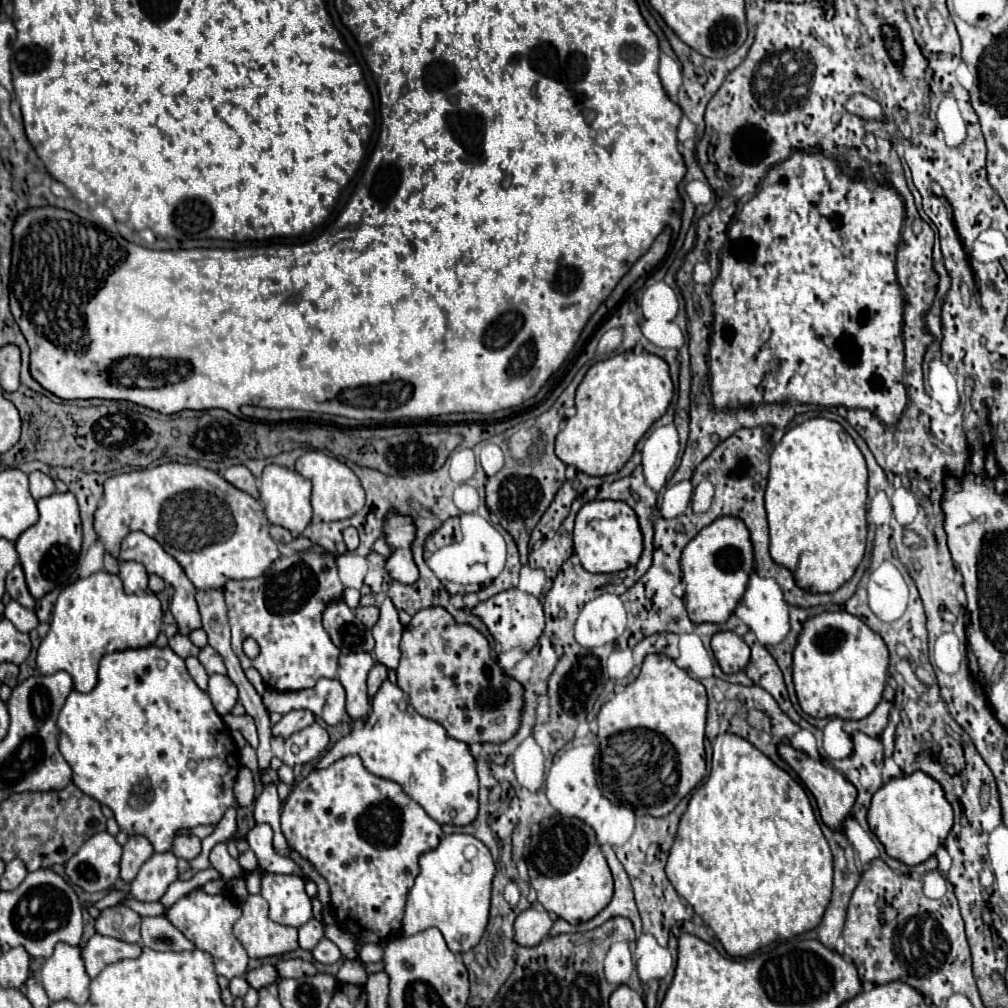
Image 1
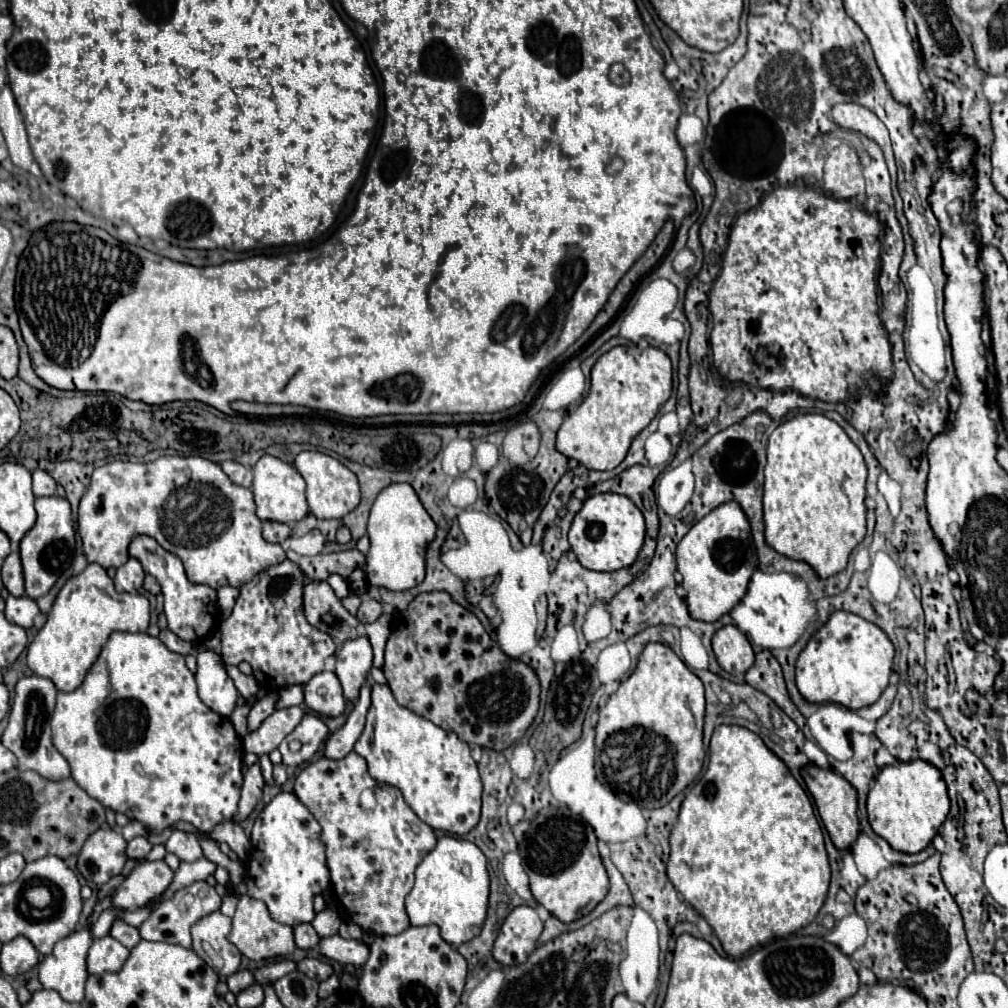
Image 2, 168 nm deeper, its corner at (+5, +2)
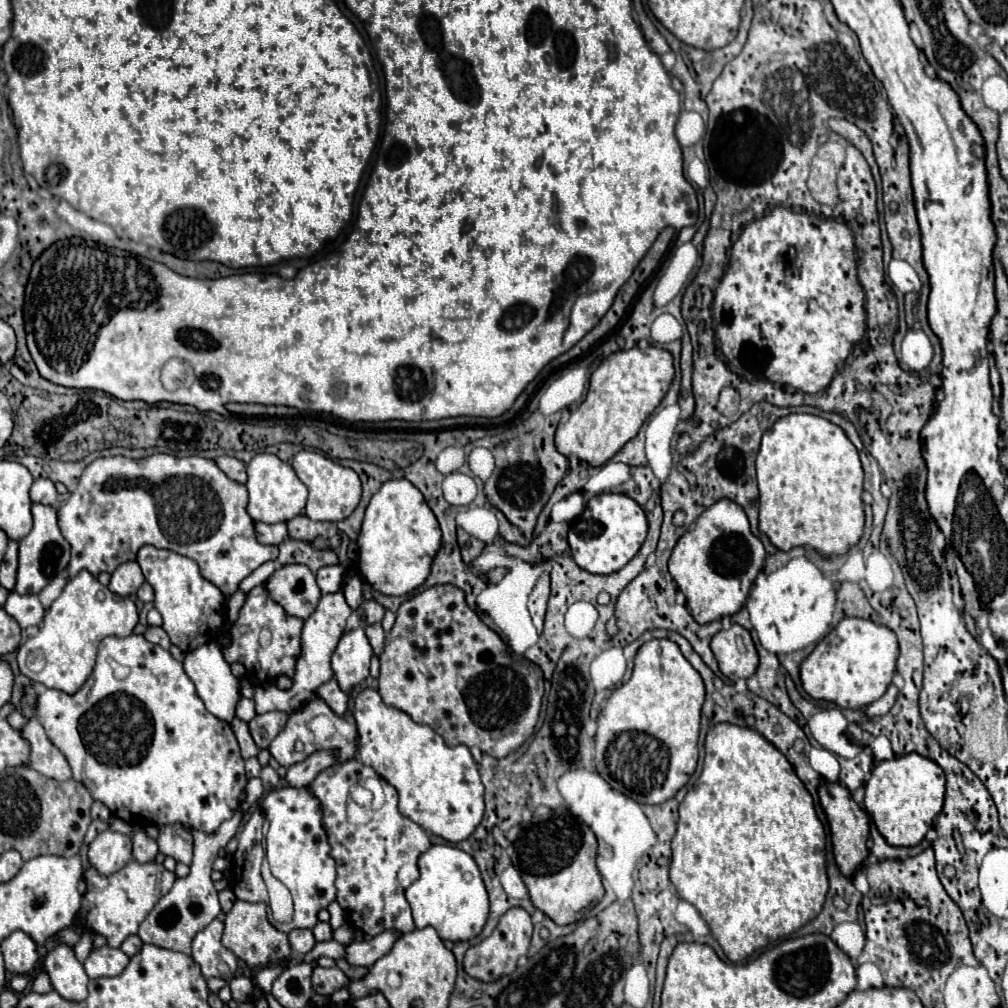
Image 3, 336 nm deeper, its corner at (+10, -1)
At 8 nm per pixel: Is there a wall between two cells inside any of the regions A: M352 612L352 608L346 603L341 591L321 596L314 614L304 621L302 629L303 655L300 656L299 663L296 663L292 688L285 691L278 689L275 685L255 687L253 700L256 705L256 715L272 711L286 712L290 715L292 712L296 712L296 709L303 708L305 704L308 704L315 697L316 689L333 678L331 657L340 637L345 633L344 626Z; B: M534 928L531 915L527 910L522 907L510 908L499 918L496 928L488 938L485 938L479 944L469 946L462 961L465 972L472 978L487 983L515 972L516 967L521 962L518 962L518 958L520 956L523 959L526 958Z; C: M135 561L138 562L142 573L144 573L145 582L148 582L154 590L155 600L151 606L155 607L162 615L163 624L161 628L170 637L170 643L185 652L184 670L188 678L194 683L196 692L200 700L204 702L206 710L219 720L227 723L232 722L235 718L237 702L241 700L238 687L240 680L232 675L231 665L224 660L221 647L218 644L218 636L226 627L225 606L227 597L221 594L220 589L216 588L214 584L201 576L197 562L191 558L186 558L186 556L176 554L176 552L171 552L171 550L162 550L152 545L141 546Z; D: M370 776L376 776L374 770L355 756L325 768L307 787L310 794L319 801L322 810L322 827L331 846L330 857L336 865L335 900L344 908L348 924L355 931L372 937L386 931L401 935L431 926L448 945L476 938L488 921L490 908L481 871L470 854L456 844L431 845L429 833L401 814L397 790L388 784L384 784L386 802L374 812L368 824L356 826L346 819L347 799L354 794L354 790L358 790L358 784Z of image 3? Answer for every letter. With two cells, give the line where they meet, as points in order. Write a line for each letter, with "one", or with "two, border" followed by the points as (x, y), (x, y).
A: one
B: one
C: two, border (217, 642), (209, 640), (185, 653)
D: two, border (430, 844), (429, 848), (416, 861), (418, 876), (404, 891), (415, 928)

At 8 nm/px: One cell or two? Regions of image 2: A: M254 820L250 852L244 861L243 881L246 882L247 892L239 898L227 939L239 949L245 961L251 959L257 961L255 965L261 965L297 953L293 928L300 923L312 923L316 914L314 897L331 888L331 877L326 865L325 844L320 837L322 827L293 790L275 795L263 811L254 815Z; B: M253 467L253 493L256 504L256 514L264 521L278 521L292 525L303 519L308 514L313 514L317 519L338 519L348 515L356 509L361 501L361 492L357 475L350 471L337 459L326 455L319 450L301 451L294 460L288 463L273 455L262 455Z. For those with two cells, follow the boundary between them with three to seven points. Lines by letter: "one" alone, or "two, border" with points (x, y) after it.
A: two, border (246, 894), (259, 898), (272, 918), (292, 928)
B: two, border (293, 463), (304, 481), (306, 503), (310, 513)

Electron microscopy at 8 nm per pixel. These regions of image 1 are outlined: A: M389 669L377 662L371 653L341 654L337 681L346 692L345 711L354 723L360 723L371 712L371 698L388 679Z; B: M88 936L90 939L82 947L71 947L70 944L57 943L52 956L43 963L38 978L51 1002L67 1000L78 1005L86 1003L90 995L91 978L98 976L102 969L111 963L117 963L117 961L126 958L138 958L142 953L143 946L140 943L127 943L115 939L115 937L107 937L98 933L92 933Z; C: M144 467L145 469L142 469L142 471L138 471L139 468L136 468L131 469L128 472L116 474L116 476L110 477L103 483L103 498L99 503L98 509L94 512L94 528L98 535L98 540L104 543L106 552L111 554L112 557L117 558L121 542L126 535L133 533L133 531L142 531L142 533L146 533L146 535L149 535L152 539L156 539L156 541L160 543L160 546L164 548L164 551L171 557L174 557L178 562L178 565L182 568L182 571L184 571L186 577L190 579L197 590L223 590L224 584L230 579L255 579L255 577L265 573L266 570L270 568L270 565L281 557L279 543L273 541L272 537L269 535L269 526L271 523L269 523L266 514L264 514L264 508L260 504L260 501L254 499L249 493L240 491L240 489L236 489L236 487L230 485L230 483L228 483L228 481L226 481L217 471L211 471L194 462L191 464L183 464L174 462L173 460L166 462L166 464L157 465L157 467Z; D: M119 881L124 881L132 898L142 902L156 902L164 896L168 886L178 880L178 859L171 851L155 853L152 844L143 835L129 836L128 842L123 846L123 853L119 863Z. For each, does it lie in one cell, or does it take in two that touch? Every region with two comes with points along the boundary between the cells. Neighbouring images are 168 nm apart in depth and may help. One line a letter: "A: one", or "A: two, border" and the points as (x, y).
A: two, border (376, 661), (368, 671), (366, 678), (366, 692), (370, 698)
B: two, border (80, 946), (79, 954), (85, 972), (91, 977)
C: one
D: two, border (154, 853), (139, 867), (134, 878), (126, 885)

